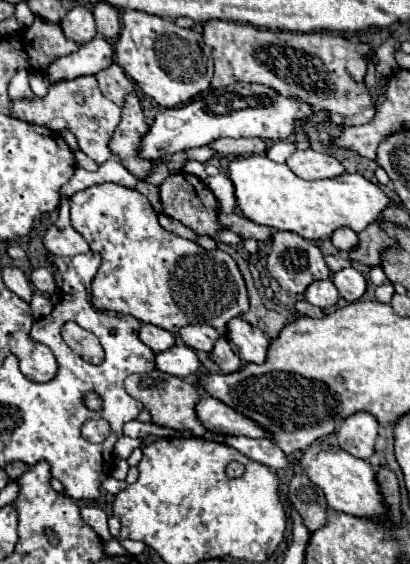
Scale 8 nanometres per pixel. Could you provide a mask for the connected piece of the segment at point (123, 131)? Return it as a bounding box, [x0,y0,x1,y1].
[109,92,155,180]

